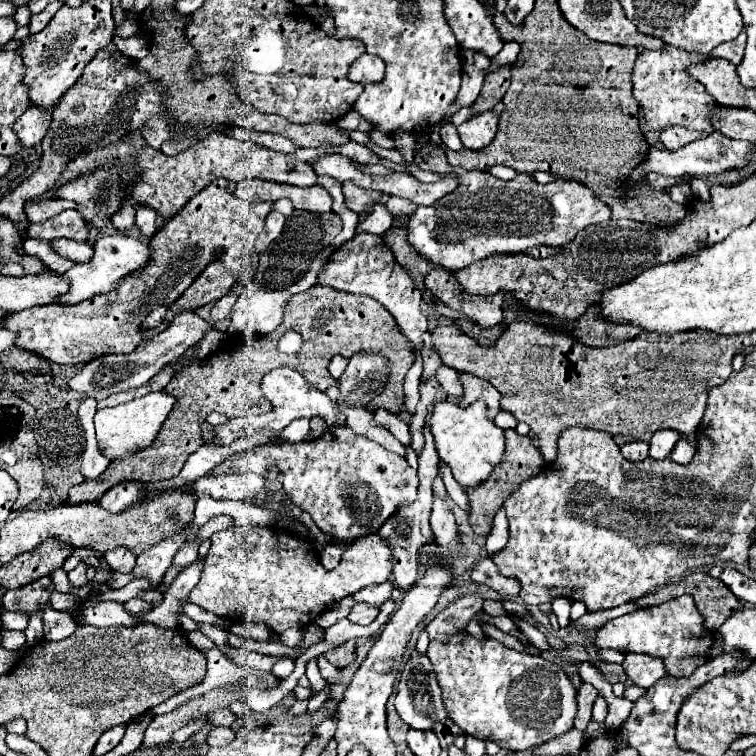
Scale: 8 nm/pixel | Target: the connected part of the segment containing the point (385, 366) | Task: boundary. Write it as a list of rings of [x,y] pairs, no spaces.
[[[357,352],[349,360],[341,376],[341,398],[339,404],[349,408],[365,408],[387,384],[389,376],[389,362],[385,356],[373,352]]]

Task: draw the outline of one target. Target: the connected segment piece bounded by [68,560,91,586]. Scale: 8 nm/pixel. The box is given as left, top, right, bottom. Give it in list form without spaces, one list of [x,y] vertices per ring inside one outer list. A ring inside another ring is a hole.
[[[81,560],[77,567],[72,571],[68,572],[68,578],[72,584],[72,586],[83,586],[84,578],[86,576],[87,568],[89,568],[91,564],[89,562],[85,562],[85,560]]]

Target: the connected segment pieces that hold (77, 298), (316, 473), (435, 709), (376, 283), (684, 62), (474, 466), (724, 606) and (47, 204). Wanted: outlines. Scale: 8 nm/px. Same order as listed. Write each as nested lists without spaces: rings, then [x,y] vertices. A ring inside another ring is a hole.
[[[113,234],[113,236],[105,236],[99,238],[95,242],[95,254],[89,262],[85,264],[75,264],[71,270],[67,270],[65,274],[61,274],[61,278],[69,284],[69,290],[61,296],[55,298],[57,304],[79,304],[81,300],[87,300],[95,294],[103,294],[113,290],[113,284],[121,278],[127,276],[129,272],[141,268],[145,264],[149,256],[149,248],[145,242],[137,240],[137,238],[129,238],[125,234]]]
[[[331,426],[319,438],[301,444],[261,444],[249,452],[241,452],[225,458],[207,476],[227,474],[229,468],[235,472],[254,472],[265,476],[266,470],[271,466],[276,466],[283,474],[283,492],[291,498],[291,502],[299,506],[303,512],[309,512],[315,524],[323,532],[331,534],[335,540],[337,538],[353,540],[365,534],[375,534],[377,528],[399,508],[399,504],[415,500],[417,484],[419,484],[417,470],[411,468],[403,456],[385,450],[381,444],[369,440],[367,436],[355,434],[349,426]],[[355,482],[365,482],[371,494],[355,494],[355,488],[343,488],[345,484],[355,484]]]
[[[417,648],[409,650],[409,656],[405,660],[405,668],[401,672],[399,678],[399,686],[397,686],[397,698],[395,698],[395,710],[401,716],[401,720],[417,730],[423,728],[433,728],[435,718],[439,716],[449,716],[443,696],[441,696],[441,686],[437,682],[437,674],[433,672],[433,664],[429,660],[427,654],[421,654]]]
[[[357,232],[349,242],[345,242],[341,248],[335,249],[333,256],[329,258],[329,264],[325,266],[325,272],[321,272],[317,284],[331,286],[343,292],[371,296],[377,302],[381,302],[397,320],[399,330],[411,340],[413,352],[421,352],[423,348],[423,334],[427,332],[429,318],[421,312],[421,292],[413,284],[409,272],[395,260],[393,252],[385,244],[383,236],[371,234],[371,232]]]
[[[665,46],[663,50],[641,50],[637,54],[637,62],[633,66],[633,96],[635,100],[639,102],[641,106],[641,114],[645,116],[647,124],[651,126],[651,130],[663,130],[667,126],[673,126],[673,124],[681,124],[681,126],[687,126],[687,128],[693,128],[693,130],[709,130],[713,132],[713,126],[709,122],[709,116],[707,116],[707,106],[709,104],[715,104],[715,100],[707,94],[705,86],[701,86],[701,82],[693,80],[685,68],[697,60],[703,60],[707,56],[697,56],[693,52],[685,52],[685,50],[679,50],[679,48],[673,48],[673,46]]]
[[[475,400],[469,406],[459,406],[455,402],[437,402],[433,404],[431,414],[431,432],[435,436],[437,452],[443,462],[449,464],[455,480],[463,488],[473,488],[481,480],[487,480],[493,466],[499,464],[503,450],[505,450],[505,436],[499,426],[493,424],[493,420],[487,418],[487,406],[483,400]]]
[[[693,572],[687,574],[683,582],[667,584],[659,588],[655,594],[647,594],[637,604],[649,604],[649,602],[667,602],[681,594],[693,594],[695,604],[703,616],[703,624],[709,632],[717,630],[733,612],[739,610],[739,600],[735,594],[717,578],[711,578],[705,572]]]
[[[49,198],[49,200],[33,200],[25,204],[25,214],[29,222],[45,222],[51,216],[67,210],[67,208],[77,208],[77,202],[71,200],[61,200],[61,198]]]

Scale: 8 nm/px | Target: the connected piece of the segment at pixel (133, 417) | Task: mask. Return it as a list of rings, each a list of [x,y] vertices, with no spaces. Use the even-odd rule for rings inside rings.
[[[159,390],[159,392],[151,392],[147,396],[141,396],[137,400],[119,404],[119,406],[99,410],[95,414],[95,432],[97,432],[99,448],[105,452],[105,456],[109,460],[115,460],[133,450],[149,446],[155,440],[157,430],[161,428],[161,422],[167,418],[173,404],[175,404],[175,396],[167,394],[165,390]]]

